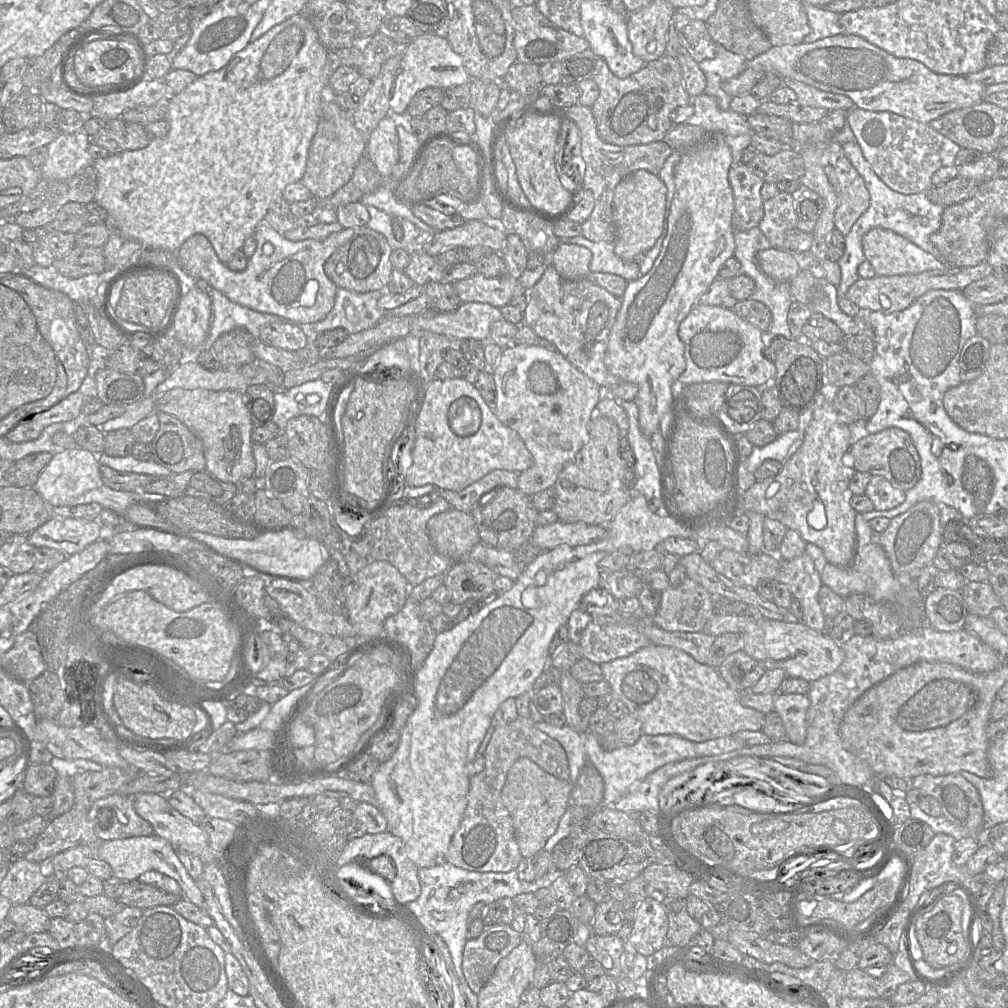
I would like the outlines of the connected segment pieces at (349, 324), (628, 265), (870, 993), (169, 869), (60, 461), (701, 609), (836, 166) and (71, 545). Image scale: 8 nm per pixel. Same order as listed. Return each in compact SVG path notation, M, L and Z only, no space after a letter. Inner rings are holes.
M338 288L334 306L321 321L299 324L308 343L315 345L315 339L321 332L335 328L343 328L348 334L355 334L377 324L383 315L377 302L381 291L357 293L344 288Z
M580 235L561 238L559 243L576 244L589 249L592 253L590 272L615 274L627 282L640 277L639 261L625 262L621 260L614 252L614 242L592 242Z
M893 962L887 966L881 977L870 976L859 967L846 973L848 996L857 999L891 999L898 987L910 980L914 978Z
M157 834L150 836L133 836L115 840L100 840L98 857L107 862L113 871L113 876L133 881L147 871L157 871L177 881L183 891L183 898L205 909L203 894L196 885L196 881L188 874L187 870L179 860L177 851L171 843Z
M75 447L53 453L52 459L39 475L34 489L50 507L58 507L72 506L72 500L102 485L104 484L98 456L86 449Z
M690 578L661 593L660 606L650 621L668 632L702 632L714 614L712 595Z
M835 140L831 141L830 146L825 151L824 169L838 198L838 206L834 214L834 226L845 238L853 224L867 210L870 195L863 178L845 156L842 145Z
M71 517L50 519L28 535L34 547L62 550L66 556L73 555L100 538L99 520Z

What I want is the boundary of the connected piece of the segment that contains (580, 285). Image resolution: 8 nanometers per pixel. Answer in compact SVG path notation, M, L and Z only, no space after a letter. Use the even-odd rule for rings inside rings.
M548 266L540 278L540 280L533 286L532 289L530 289L528 292L526 292L526 297L527 297L527 307L524 312L524 318L523 318L523 323L526 324L528 327L530 327L536 335L539 337L547 340L549 343L551 343L551 346L557 350L561 355L563 355L573 366L575 366L579 371L581 371L583 374L588 376L593 382L595 382L597 385L601 387L601 389L605 393L609 393L611 390L613 390L617 385L620 383L625 383L621 382L618 378L613 376L608 369L606 368L606 365L604 363L604 358L605 358L605 353L607 350L608 342L609 342L609 335L610 331L615 323L618 311L621 307L621 299L618 298L611 293L609 293L607 290L604 288L597 286L587 280L586 278L580 279L580 280L575 280L575 281L569 281L563 279L554 266Z

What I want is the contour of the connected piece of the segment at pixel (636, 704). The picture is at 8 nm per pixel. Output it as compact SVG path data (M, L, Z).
M651 644L629 656L603 663L601 669L604 680L611 686L610 696L622 701L629 714L642 723L644 735L675 735L701 743L740 731L761 731L765 723L763 713L741 704L741 693L724 681L717 668L701 664L687 653L672 647Z

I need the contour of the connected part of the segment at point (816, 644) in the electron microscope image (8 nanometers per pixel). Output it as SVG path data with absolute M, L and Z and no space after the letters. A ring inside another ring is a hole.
M762 619L755 630L743 634L743 639L743 651L765 670L783 669L788 676L801 678L809 683L834 673L844 660L840 642L824 632L809 628L803 622Z

